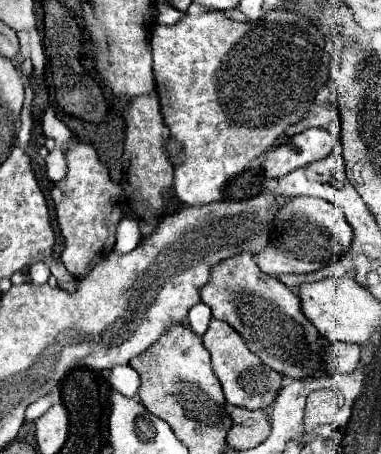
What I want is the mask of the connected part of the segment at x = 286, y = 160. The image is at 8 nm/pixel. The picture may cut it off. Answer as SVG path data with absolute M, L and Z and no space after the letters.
M310 128L296 134L288 144L282 144L270 152L262 162L262 170L268 178L282 178L292 170L298 170L310 162L322 160L334 148L334 138L324 128Z

